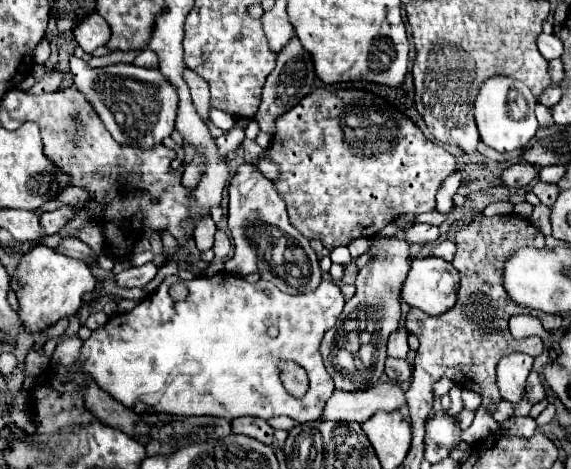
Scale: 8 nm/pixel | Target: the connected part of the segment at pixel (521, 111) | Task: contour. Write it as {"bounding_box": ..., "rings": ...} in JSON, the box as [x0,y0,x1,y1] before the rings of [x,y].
{"bounding_box":[475,76,539,152],"rings":[[[491,76],[483,82],[483,88],[479,88],[479,94],[475,98],[475,122],[477,122],[477,128],[479,128],[479,134],[481,134],[481,140],[489,146],[489,148],[495,148],[499,152],[513,152],[513,150],[519,150],[523,148],[537,132],[539,124],[537,124],[537,118],[535,118],[535,108],[537,100],[535,96],[531,94],[531,90],[515,80],[515,78],[509,78],[509,76]]]}

